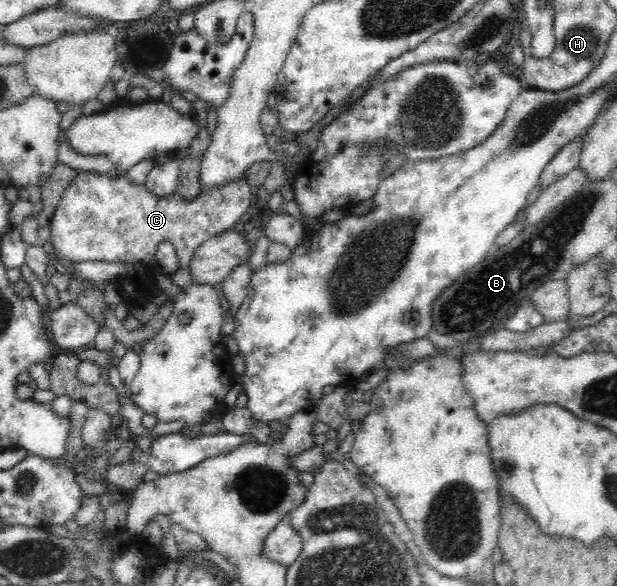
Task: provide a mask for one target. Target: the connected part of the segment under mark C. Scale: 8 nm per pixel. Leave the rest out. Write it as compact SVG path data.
M76 170L76 175L68 182L55 207L49 227L51 228L50 243L59 258L67 258L73 263L85 260L122 263L124 272L119 274L119 278L115 279L114 283L120 285L123 301L127 300L127 304L132 304L140 301L147 302L151 292L158 286L152 272L158 270L156 251L160 243L170 242L177 255L178 268L188 269L197 248L200 248L210 237L233 229L234 224L243 219L246 212L250 210L252 196L251 186L243 176L222 186L201 188L200 193L189 200L179 192L174 192L170 196L154 196L146 188L145 183L134 183L126 173L116 170L114 175L106 175Z

